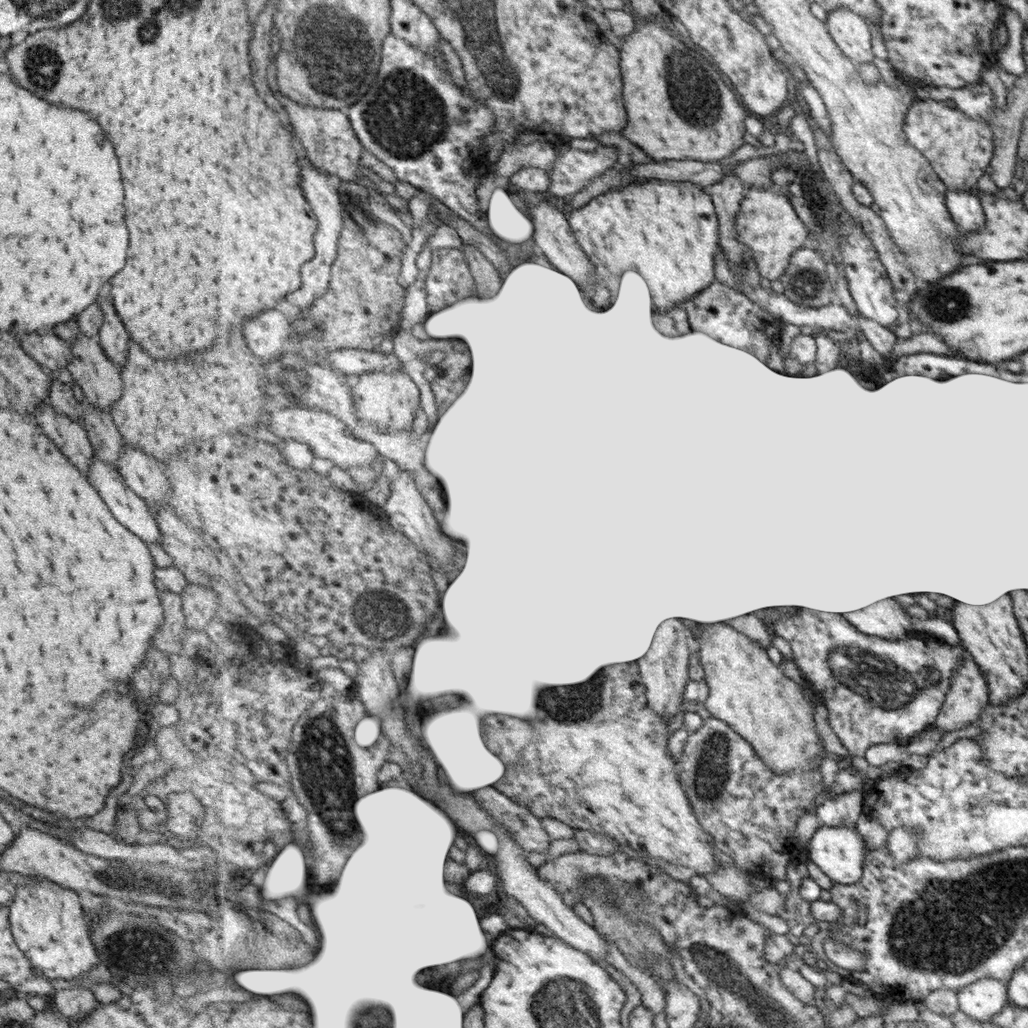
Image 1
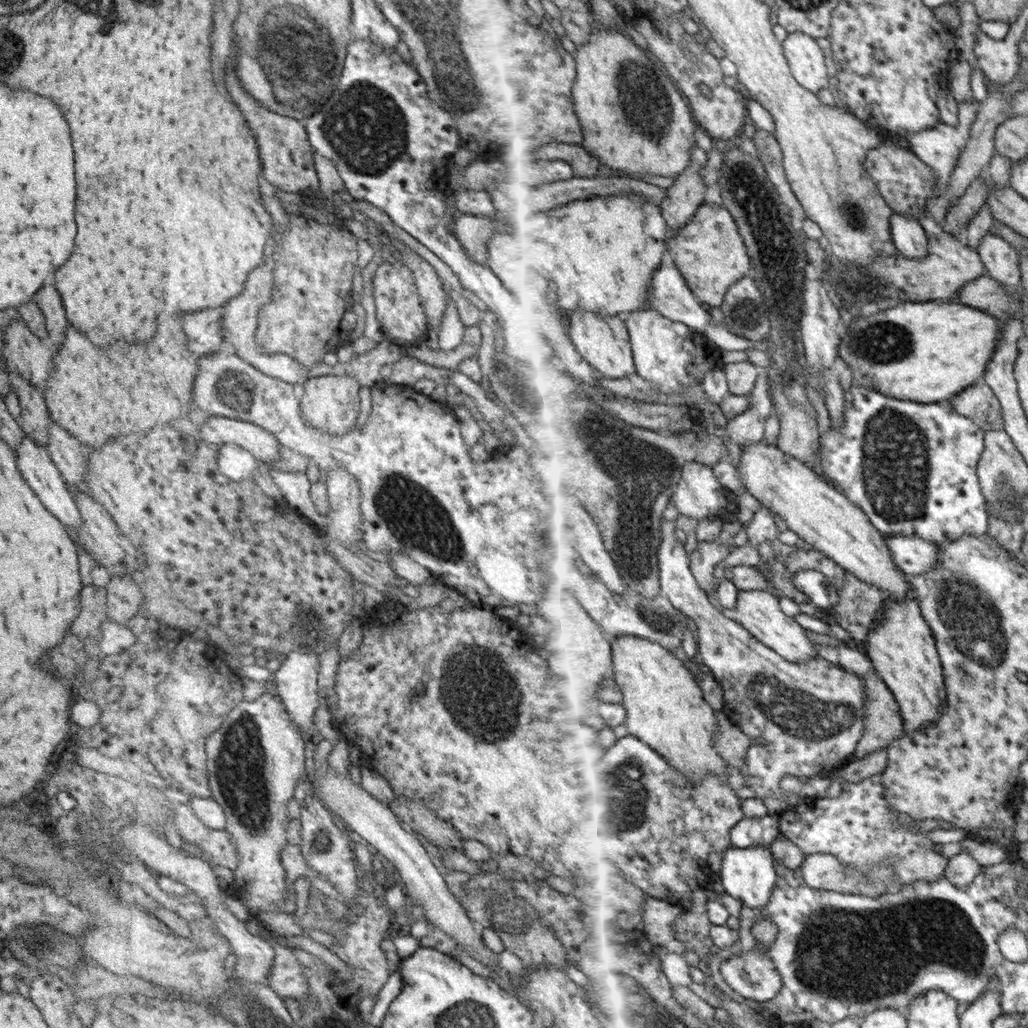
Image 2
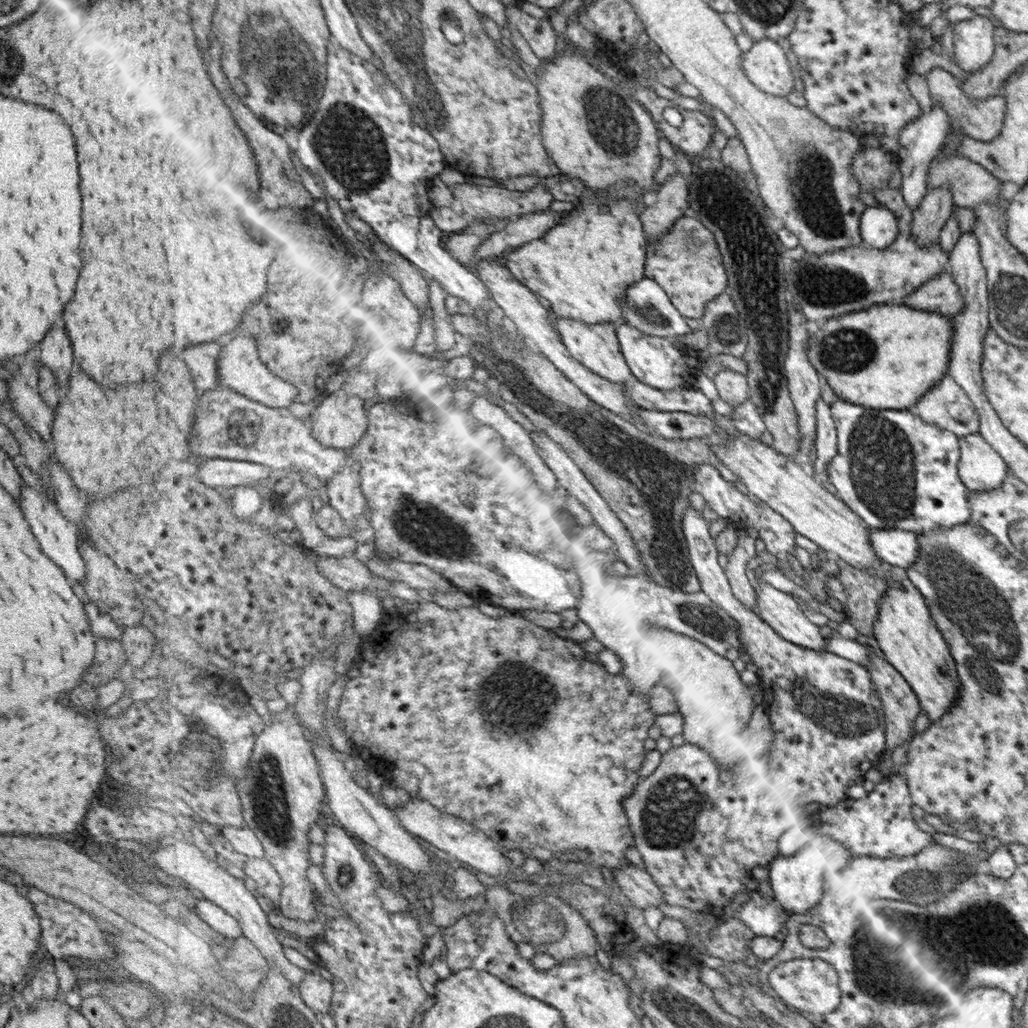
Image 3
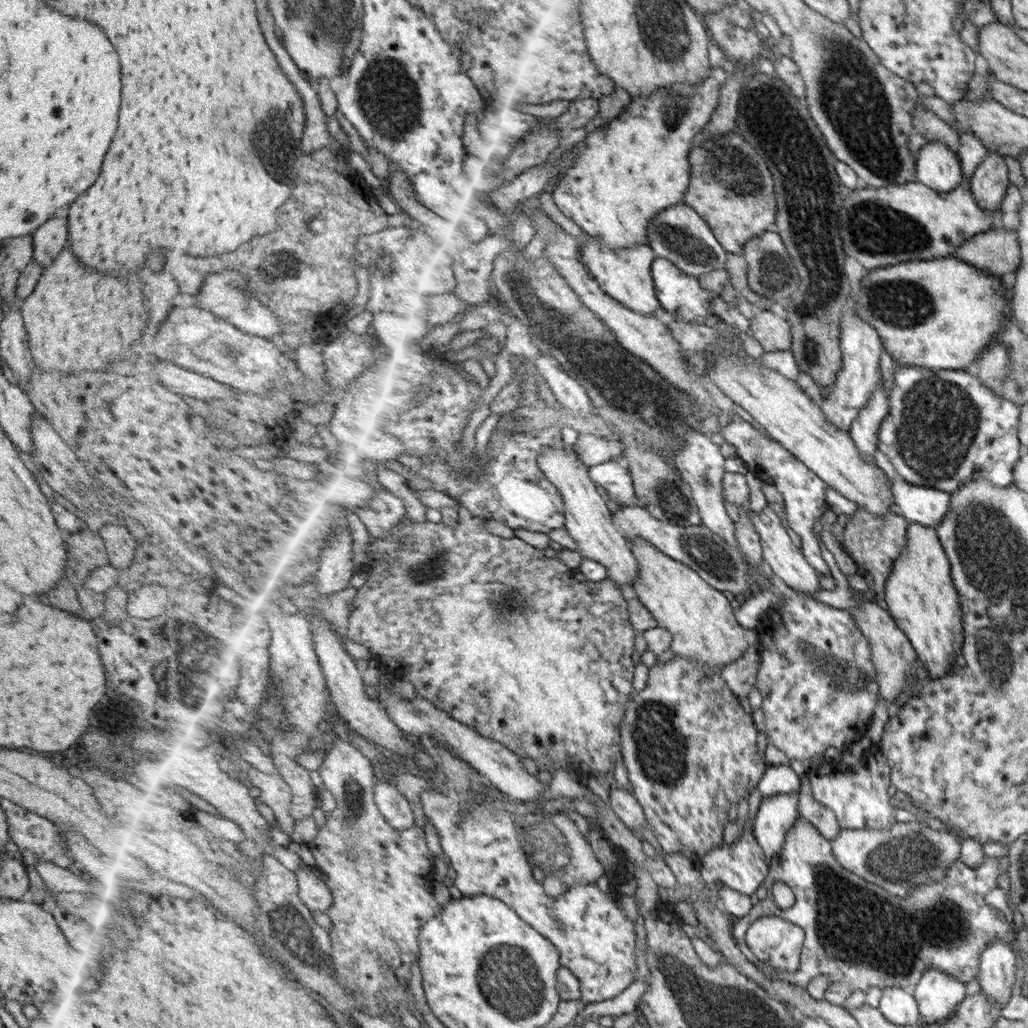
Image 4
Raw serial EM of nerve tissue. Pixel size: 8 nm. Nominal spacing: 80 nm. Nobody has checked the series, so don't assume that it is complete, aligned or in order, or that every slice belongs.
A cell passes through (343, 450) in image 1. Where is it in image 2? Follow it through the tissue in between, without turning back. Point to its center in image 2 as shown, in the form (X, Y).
(231, 431)

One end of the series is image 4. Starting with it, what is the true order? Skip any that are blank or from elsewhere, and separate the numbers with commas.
4, 3, 2, 1

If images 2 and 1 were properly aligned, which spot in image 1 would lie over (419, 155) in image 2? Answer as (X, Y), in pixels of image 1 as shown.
(462, 136)

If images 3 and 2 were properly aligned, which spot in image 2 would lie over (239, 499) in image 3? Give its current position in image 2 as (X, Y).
(230, 457)

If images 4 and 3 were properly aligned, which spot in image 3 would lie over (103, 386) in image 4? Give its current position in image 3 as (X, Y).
(141, 492)

